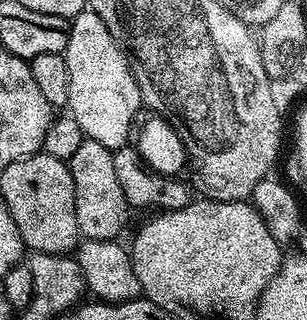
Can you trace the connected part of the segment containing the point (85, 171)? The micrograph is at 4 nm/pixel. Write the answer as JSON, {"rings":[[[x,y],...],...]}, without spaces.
{"rings":[[[84,138],[69,162],[73,174],[77,226],[80,237],[84,240],[119,240],[123,227],[127,224],[129,205],[125,190],[121,190],[121,182],[117,182],[117,173],[113,167],[114,157],[114,151],[101,146],[101,142]]]}

